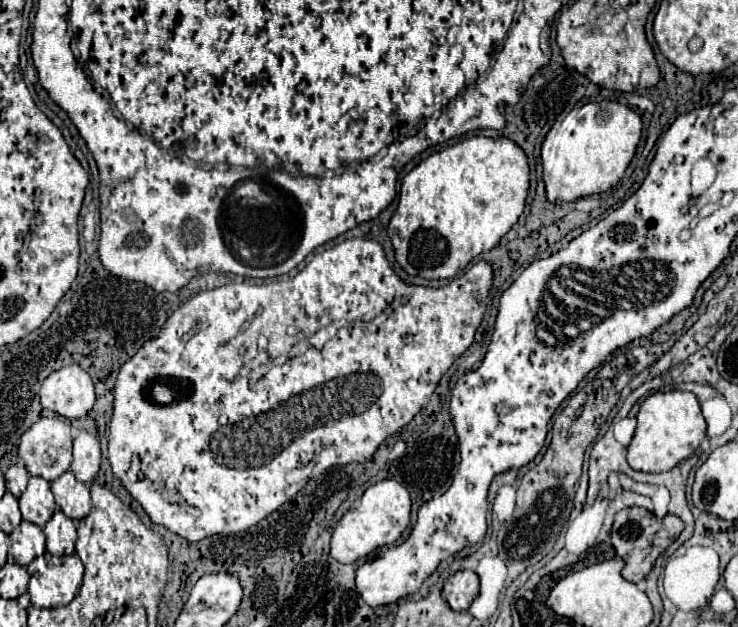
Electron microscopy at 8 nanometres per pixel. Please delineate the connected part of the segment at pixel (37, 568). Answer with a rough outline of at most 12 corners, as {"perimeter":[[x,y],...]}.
{"perimeter":[[43,553],[27,565],[31,605],[61,607],[83,581],[77,555]]}

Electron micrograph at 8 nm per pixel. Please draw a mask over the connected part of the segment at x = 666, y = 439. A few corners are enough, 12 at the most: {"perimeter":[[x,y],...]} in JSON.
{"perimeter":[[689,391],[649,395],[627,461],[663,473],[691,457],[707,423]]}

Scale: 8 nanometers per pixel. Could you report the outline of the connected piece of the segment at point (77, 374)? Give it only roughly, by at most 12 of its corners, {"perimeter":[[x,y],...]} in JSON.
{"perimeter":[[79,365],[41,383],[41,407],[67,419],[85,417],[93,381]]}

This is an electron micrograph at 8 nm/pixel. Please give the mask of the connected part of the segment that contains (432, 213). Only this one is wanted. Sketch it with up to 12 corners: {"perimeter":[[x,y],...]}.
{"perimeter":[[469,137],[401,183],[389,237],[449,279],[517,223],[525,151]]}

